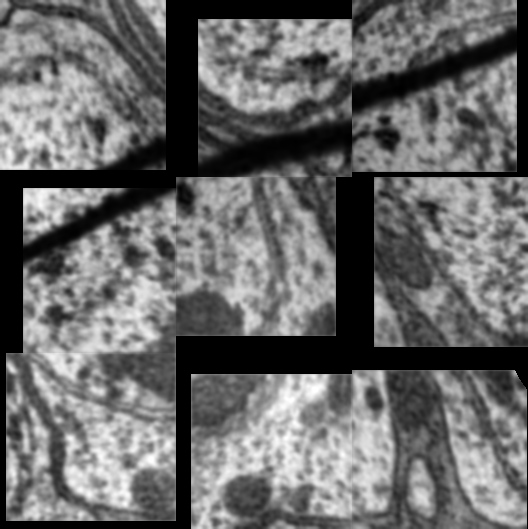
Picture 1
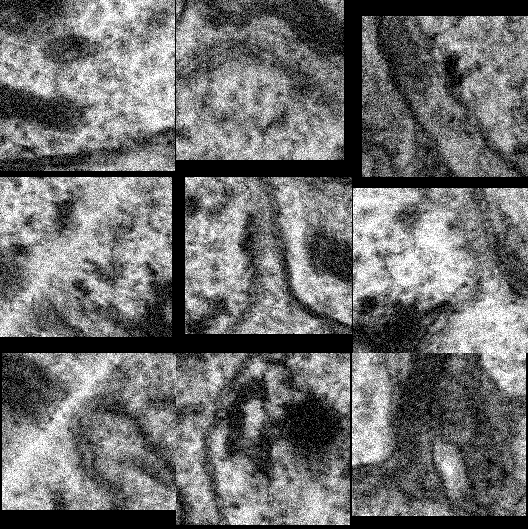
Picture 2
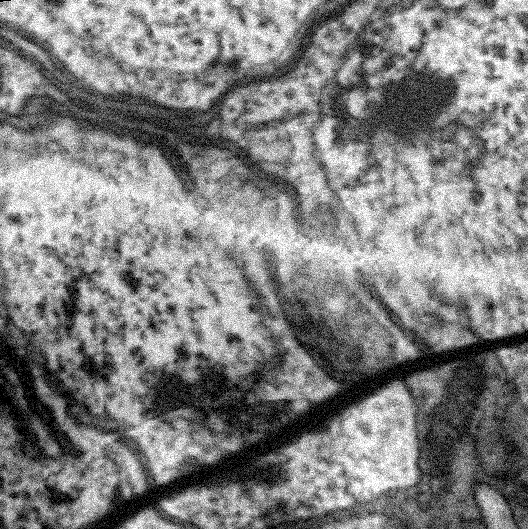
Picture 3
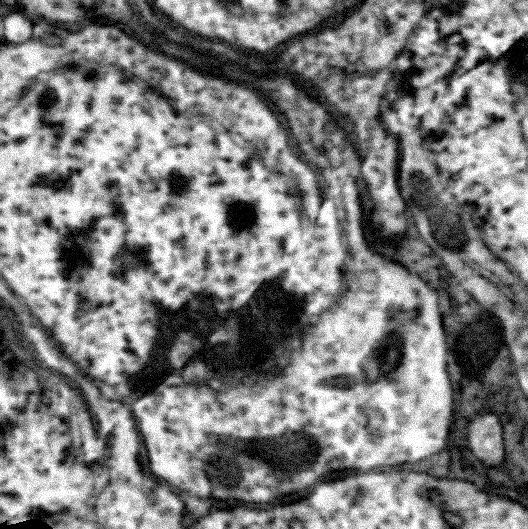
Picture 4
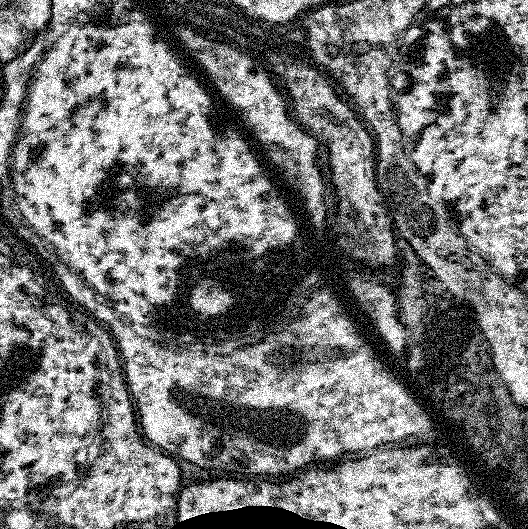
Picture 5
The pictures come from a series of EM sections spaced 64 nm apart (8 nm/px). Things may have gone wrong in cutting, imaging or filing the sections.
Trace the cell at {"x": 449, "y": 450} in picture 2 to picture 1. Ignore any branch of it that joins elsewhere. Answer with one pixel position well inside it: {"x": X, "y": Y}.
{"x": 422, "y": 488}

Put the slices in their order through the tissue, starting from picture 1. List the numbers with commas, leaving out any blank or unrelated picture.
1, 4, 5, 2, 3

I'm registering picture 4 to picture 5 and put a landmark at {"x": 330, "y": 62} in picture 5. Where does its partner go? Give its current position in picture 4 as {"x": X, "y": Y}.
{"x": 321, "y": 91}

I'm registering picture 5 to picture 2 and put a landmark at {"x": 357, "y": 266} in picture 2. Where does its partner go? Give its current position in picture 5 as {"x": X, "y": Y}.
{"x": 228, "y": 208}

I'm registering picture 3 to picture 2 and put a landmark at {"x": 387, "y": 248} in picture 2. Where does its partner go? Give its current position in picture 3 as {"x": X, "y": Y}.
{"x": 192, "y": 300}

